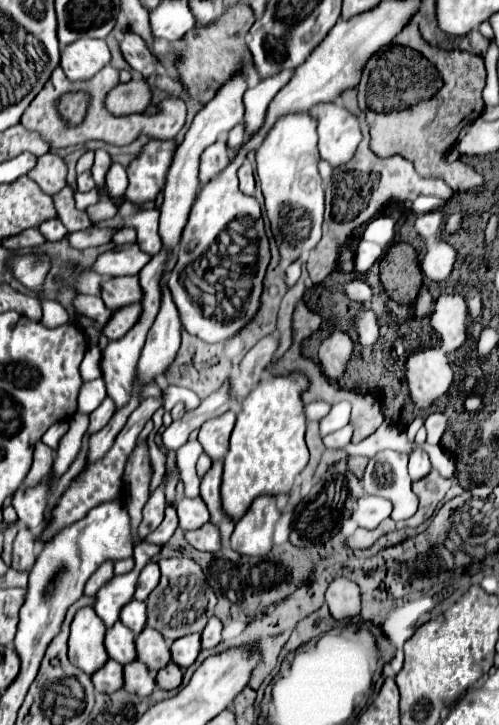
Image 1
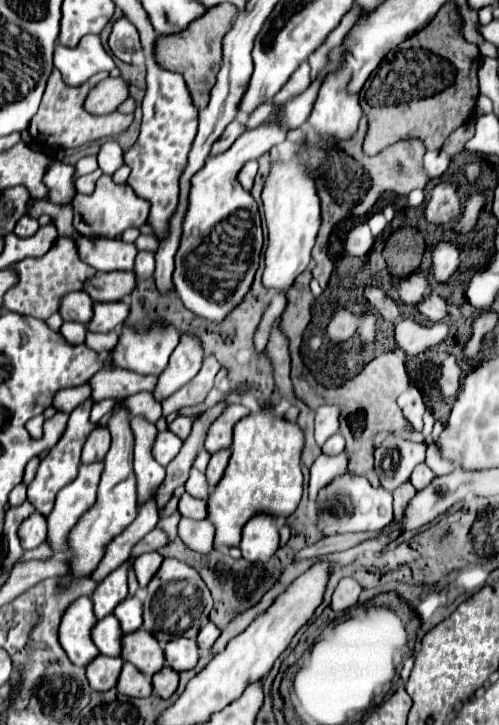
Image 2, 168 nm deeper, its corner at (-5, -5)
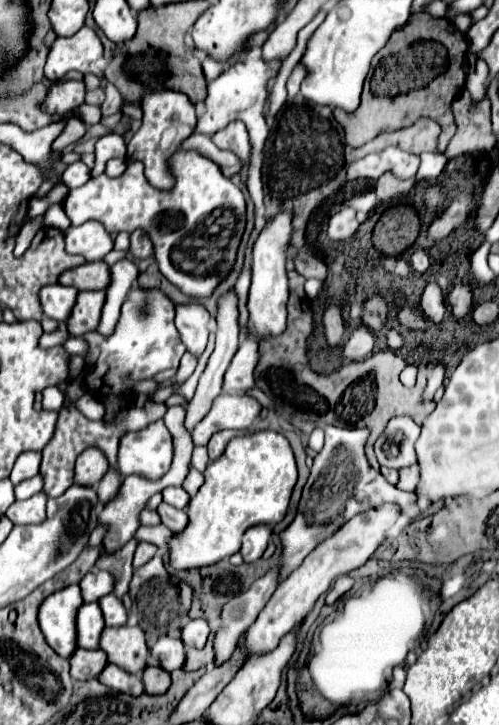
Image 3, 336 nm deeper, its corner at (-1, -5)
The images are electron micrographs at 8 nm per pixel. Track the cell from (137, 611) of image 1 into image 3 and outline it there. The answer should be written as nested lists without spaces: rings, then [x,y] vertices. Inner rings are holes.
[[[115,593],[105,595],[105,597],[99,601],[99,607],[101,607],[101,611],[103,611],[103,617],[105,617],[105,625],[107,625],[107,627],[125,625],[127,619],[129,619],[127,609],[123,607],[123,601],[121,601]]]

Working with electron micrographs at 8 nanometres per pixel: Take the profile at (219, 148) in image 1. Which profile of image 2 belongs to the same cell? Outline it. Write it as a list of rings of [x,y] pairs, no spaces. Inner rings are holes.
[[[233,121],[229,127],[225,127],[223,135],[213,143],[211,153],[219,153],[219,151],[227,151],[227,147],[231,147],[231,143],[235,143],[235,139],[245,131],[245,125],[241,121]]]

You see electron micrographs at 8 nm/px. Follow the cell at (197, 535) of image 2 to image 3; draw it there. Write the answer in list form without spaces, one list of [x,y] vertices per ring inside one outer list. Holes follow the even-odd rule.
[[[161,503],[157,507],[157,511],[161,515],[161,523],[167,525],[173,533],[179,533],[179,531],[183,531],[183,527],[187,527],[187,513],[185,511],[175,509],[175,507],[167,505],[167,503]]]

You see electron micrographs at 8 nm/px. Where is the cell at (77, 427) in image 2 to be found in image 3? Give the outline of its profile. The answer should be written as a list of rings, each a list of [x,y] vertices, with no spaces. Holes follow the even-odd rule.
[[[69,381],[67,383],[67,395],[69,395],[69,401],[61,407],[59,411],[59,421],[57,421],[57,427],[55,427],[55,435],[53,439],[45,445],[43,449],[43,461],[41,461],[41,469],[39,469],[39,475],[43,477],[43,493],[47,497],[59,497],[63,495],[71,483],[73,483],[73,465],[75,465],[75,459],[77,455],[95,445],[99,447],[109,463],[115,467],[117,465],[117,445],[119,445],[119,439],[129,433],[129,431],[141,431],[143,427],[147,427],[149,423],[161,419],[167,411],[167,407],[161,403],[161,405],[153,405],[153,403],[147,403],[143,409],[137,409],[137,407],[131,407],[131,409],[125,409],[125,411],[119,411],[115,415],[113,421],[109,419],[101,419],[101,421],[89,421],[79,409],[77,409],[77,399],[81,395],[85,395],[85,385],[83,381]]]

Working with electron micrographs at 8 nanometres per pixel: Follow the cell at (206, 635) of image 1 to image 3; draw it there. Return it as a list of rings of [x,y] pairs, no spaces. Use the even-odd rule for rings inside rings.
[[[189,619],[181,629],[181,639],[185,647],[201,649],[207,641],[207,635],[209,635],[209,623],[205,619]]]

